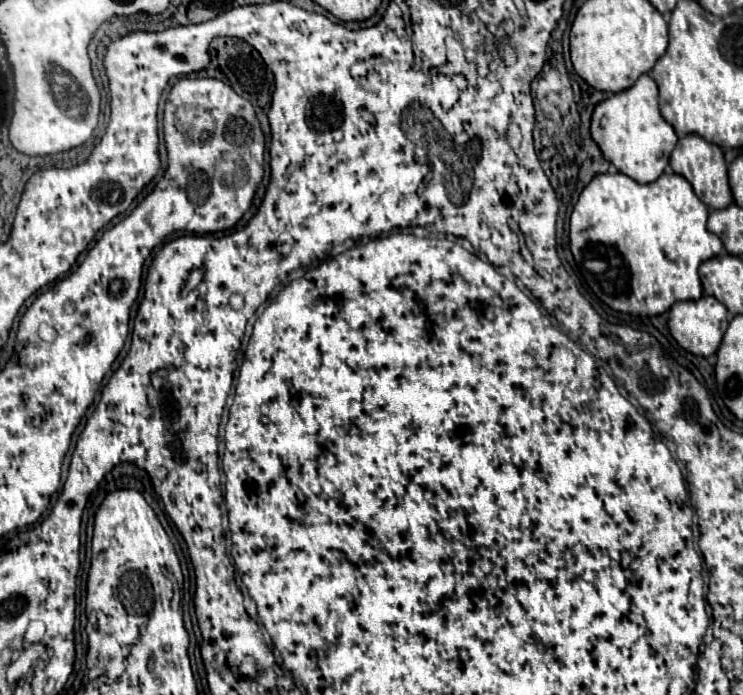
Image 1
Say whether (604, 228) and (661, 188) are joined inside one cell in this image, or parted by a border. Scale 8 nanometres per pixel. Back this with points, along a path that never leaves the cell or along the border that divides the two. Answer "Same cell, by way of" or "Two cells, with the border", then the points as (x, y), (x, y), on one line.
Same cell, by way of (654, 212)

